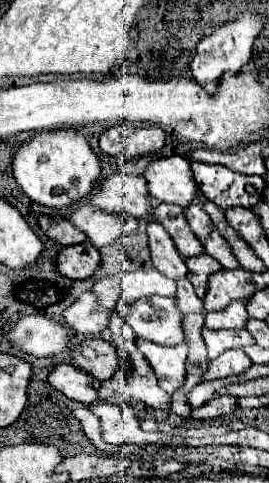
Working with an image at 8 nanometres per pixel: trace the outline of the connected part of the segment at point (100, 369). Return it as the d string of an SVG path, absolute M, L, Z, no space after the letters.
M102 338L82 342L72 350L72 358L74 366L90 372L98 380L110 380L114 372L120 368L120 356L116 354L114 344Z

